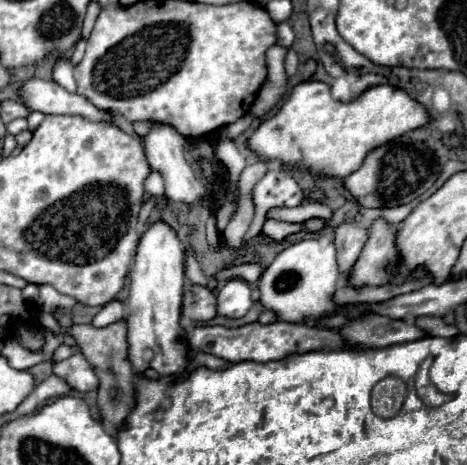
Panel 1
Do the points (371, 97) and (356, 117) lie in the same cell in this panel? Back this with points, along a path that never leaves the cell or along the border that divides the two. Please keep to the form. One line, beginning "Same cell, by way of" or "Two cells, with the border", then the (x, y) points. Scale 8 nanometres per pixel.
Same cell, by way of (366, 108)

